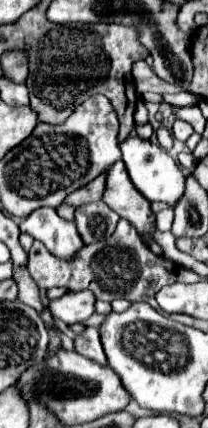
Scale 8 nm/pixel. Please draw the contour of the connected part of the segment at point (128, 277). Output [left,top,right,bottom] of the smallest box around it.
[28,220,188,308]

